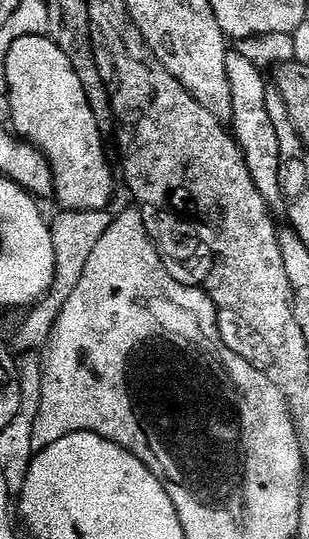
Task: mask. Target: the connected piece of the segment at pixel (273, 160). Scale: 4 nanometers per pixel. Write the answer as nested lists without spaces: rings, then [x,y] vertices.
[[[234,50],[228,51],[225,70],[229,76],[229,94],[233,98],[233,114],[229,117],[230,131],[243,152],[245,162],[249,166],[249,174],[253,174],[253,182],[257,182],[257,190],[261,190],[261,198],[265,198],[272,213],[286,213],[287,200],[283,197],[281,182],[283,168],[279,165],[281,146],[277,143],[273,118],[269,118],[269,106],[265,106],[269,86],[267,82],[263,82],[264,73]]]

